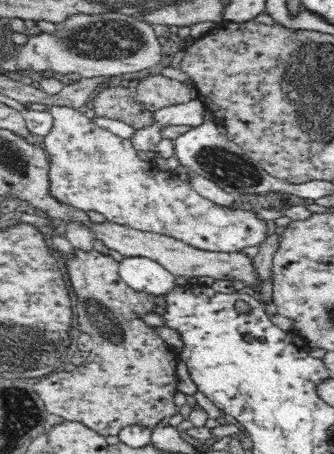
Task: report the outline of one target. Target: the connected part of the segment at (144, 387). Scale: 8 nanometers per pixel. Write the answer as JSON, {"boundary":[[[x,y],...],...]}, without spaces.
{"boundary":[[[75,247],[71,254],[55,253],[61,254],[64,260],[72,286],[72,306],[76,306],[79,330],[91,344],[90,355],[72,372],[45,375],[40,382],[34,383],[33,389],[40,395],[49,413],[62,416],[68,422],[80,422],[105,437],[116,436],[124,426],[132,424],[153,429],[162,418],[166,419],[178,410],[173,396],[179,382],[177,350],[162,340],[156,327],[144,321],[144,314],[154,314],[156,296],[130,288],[119,275],[118,261],[108,254],[92,248],[82,250]]]}

